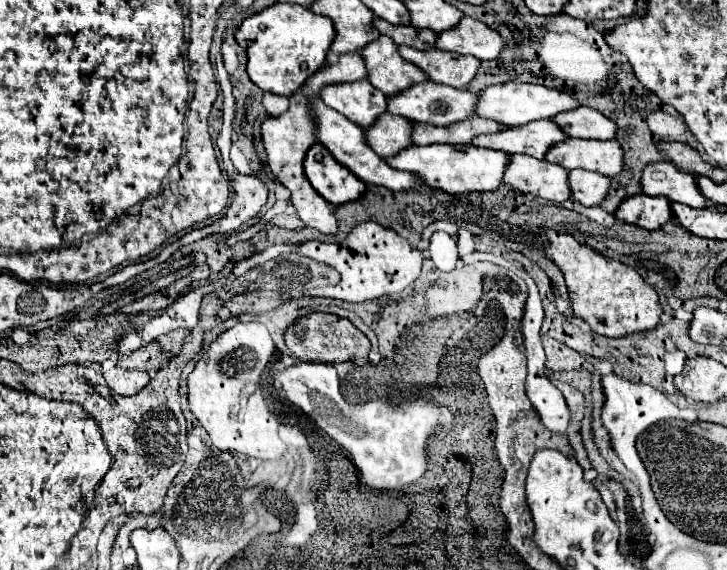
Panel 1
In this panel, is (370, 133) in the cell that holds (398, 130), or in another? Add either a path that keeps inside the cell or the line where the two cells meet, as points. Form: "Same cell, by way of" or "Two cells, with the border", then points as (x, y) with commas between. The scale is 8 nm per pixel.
Same cell, by way of (384, 136)

